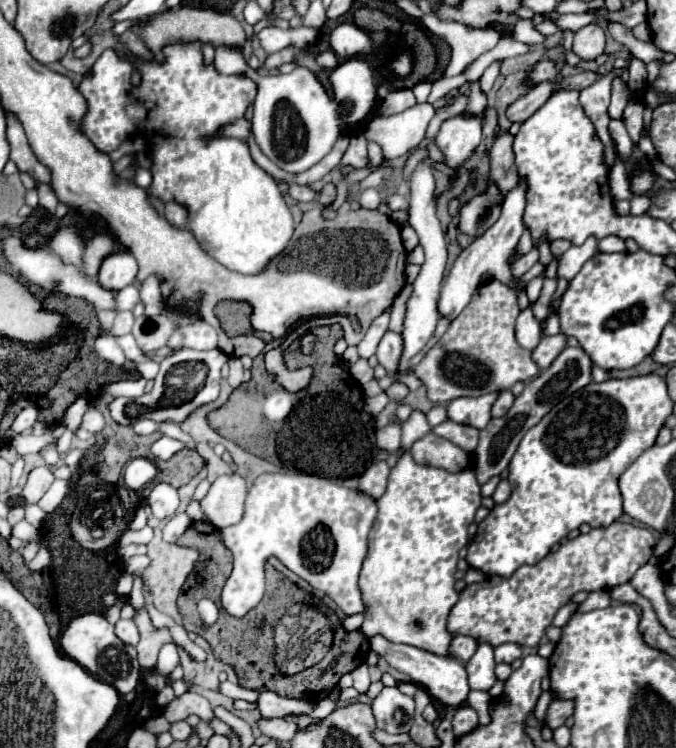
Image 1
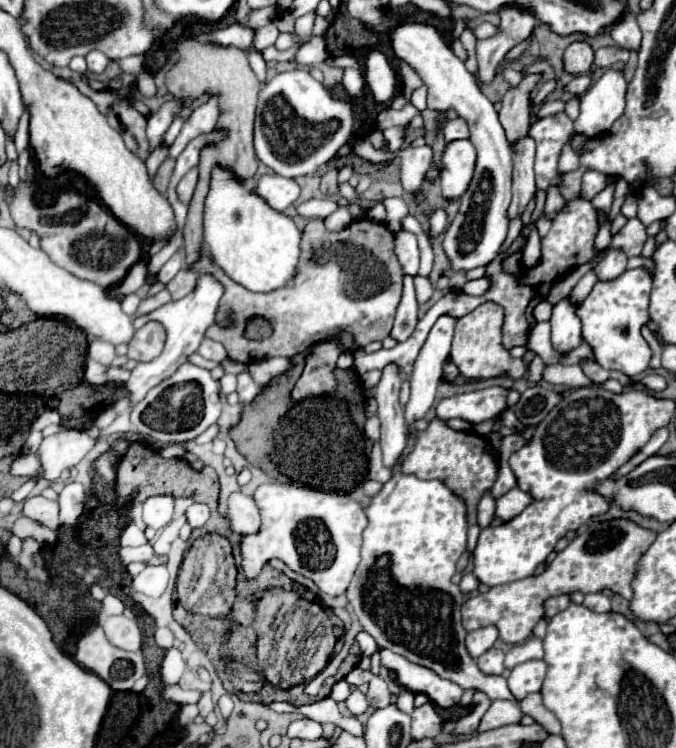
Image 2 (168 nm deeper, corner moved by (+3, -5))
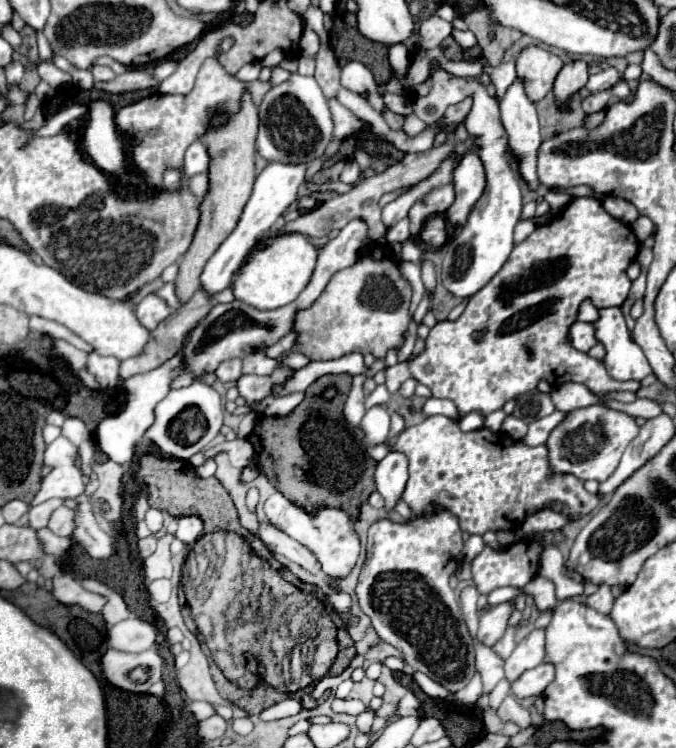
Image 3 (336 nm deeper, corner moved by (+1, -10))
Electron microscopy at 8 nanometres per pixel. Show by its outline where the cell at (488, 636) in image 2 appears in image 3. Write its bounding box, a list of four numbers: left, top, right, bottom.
[477,602,513,646]

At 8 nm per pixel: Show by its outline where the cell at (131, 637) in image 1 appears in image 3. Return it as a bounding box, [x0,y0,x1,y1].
[107,618,155,652]

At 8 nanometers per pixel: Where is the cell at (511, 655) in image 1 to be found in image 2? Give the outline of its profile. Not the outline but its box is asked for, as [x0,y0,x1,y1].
[505,637,543,669]

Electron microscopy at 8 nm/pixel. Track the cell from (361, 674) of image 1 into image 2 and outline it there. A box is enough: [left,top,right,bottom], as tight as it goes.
[345,691,369,717]

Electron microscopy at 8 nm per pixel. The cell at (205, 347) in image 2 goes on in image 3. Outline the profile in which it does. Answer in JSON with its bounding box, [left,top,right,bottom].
[215,358,241,382]

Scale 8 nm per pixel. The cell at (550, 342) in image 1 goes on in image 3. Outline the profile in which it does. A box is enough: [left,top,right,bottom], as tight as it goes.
[569,322,597,352]

